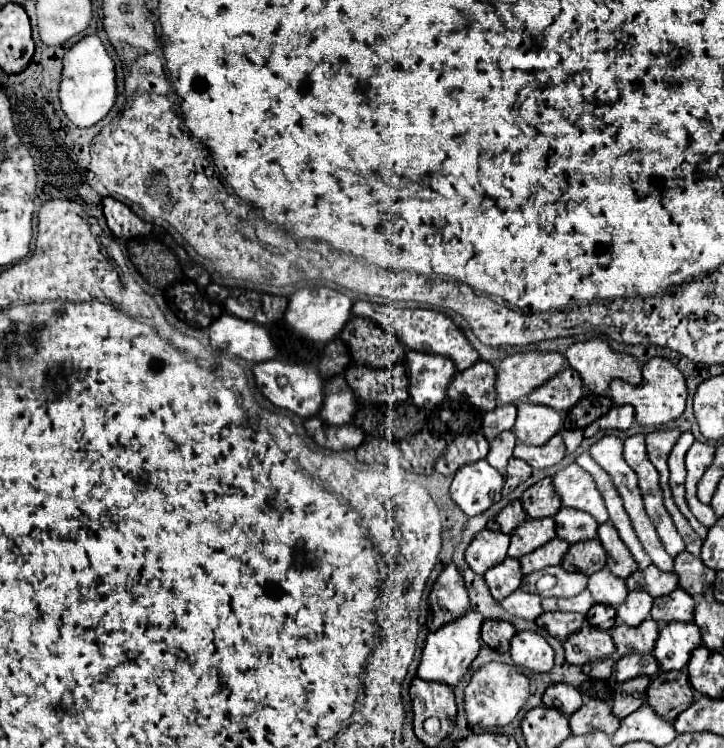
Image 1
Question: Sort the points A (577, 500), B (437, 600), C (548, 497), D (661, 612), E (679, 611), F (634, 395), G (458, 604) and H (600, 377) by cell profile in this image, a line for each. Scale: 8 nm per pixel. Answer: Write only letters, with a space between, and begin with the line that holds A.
A
B G
C
D E
F
H

